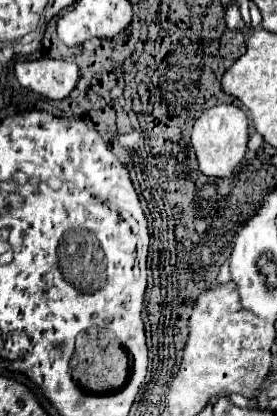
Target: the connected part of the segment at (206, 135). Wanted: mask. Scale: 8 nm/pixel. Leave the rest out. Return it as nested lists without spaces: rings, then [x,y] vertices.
[[[216,105],[206,109],[194,123],[192,147],[200,163],[200,171],[210,177],[228,177],[242,161],[248,149],[248,117],[236,105]]]

